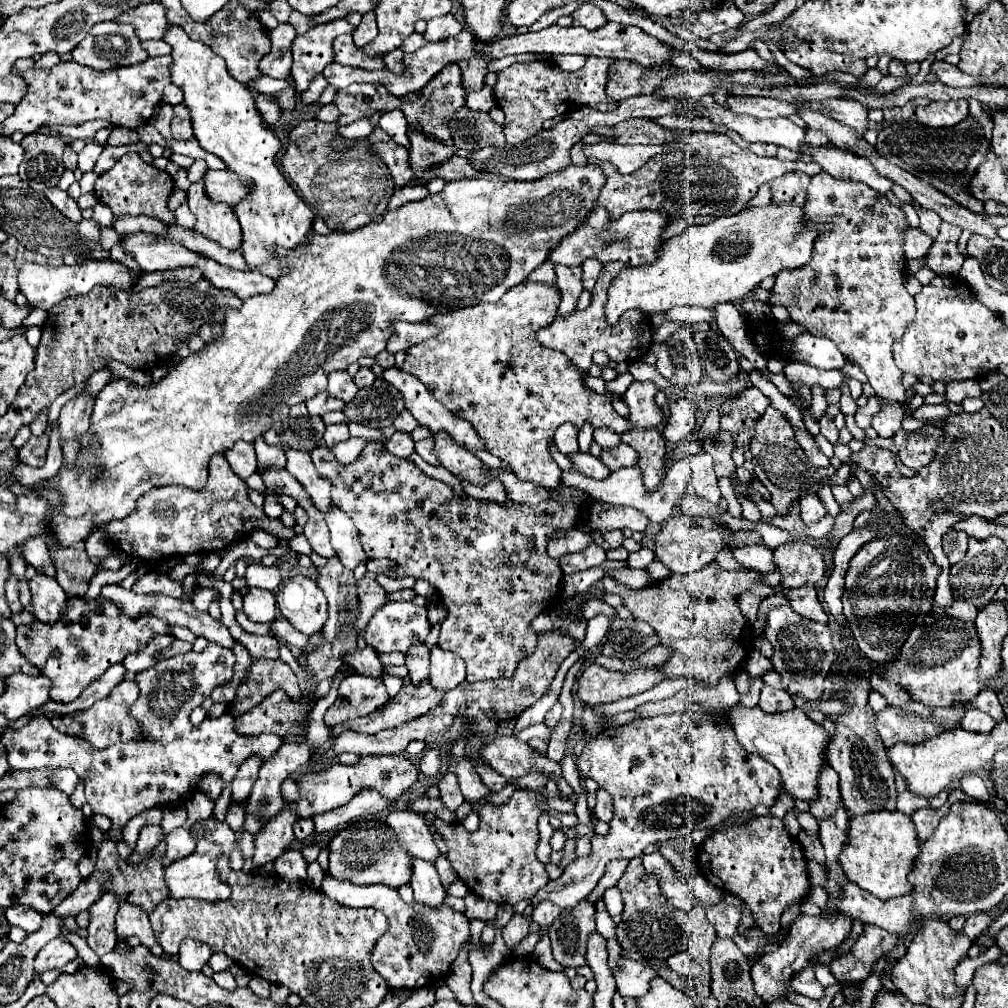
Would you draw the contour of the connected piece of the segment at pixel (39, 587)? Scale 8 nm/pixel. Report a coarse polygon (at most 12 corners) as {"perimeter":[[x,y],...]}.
{"perimeter":[[36,573],[28,587],[36,619],[54,623],[66,595],[54,577]]}

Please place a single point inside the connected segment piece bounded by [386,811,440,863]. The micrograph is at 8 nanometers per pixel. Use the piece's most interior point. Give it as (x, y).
(410, 829)

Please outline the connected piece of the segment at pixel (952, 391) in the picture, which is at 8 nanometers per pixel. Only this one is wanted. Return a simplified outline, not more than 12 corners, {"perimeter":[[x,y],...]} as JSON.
{"perimeter":[[956,381],[946,385],[946,399],[962,403],[980,397],[978,381]]}

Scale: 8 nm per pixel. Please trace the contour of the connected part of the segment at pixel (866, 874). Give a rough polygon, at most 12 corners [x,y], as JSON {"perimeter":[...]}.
{"perimeter":[[900,811],[850,817],[838,861],[886,901],[912,891],[918,837]]}

